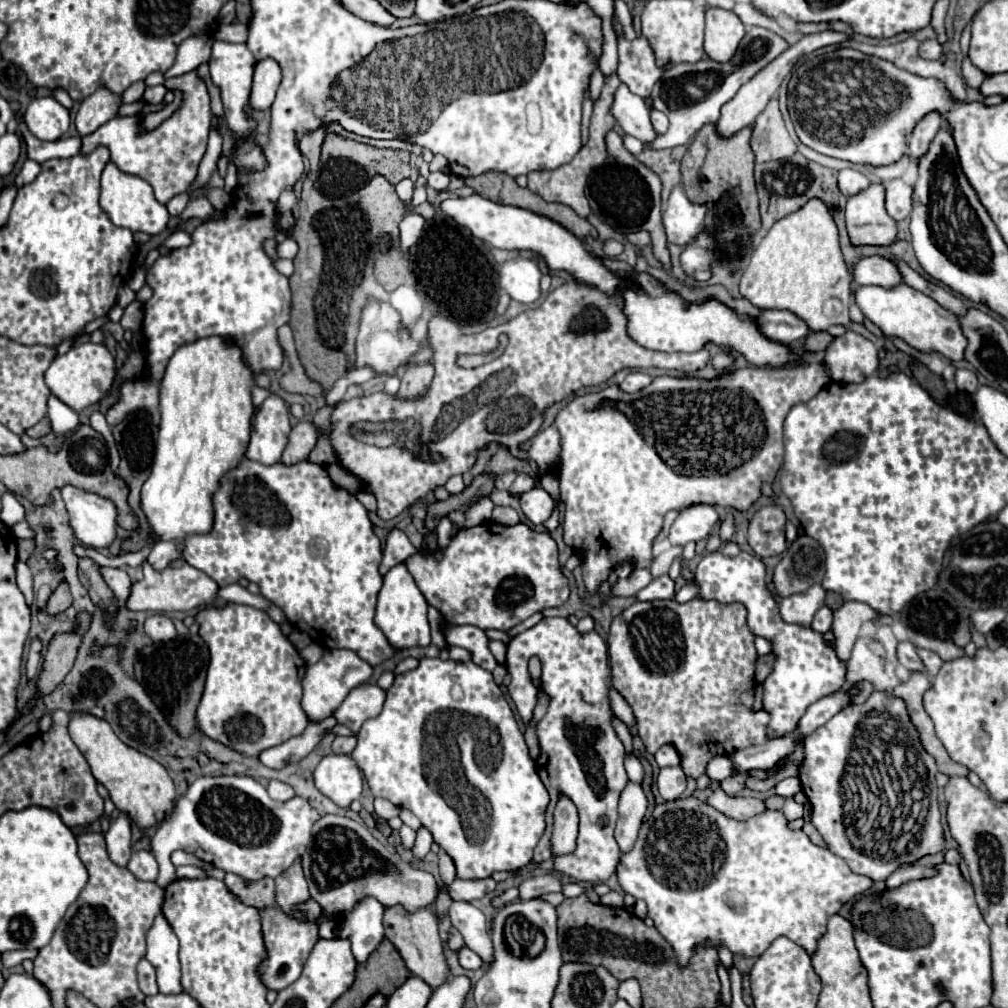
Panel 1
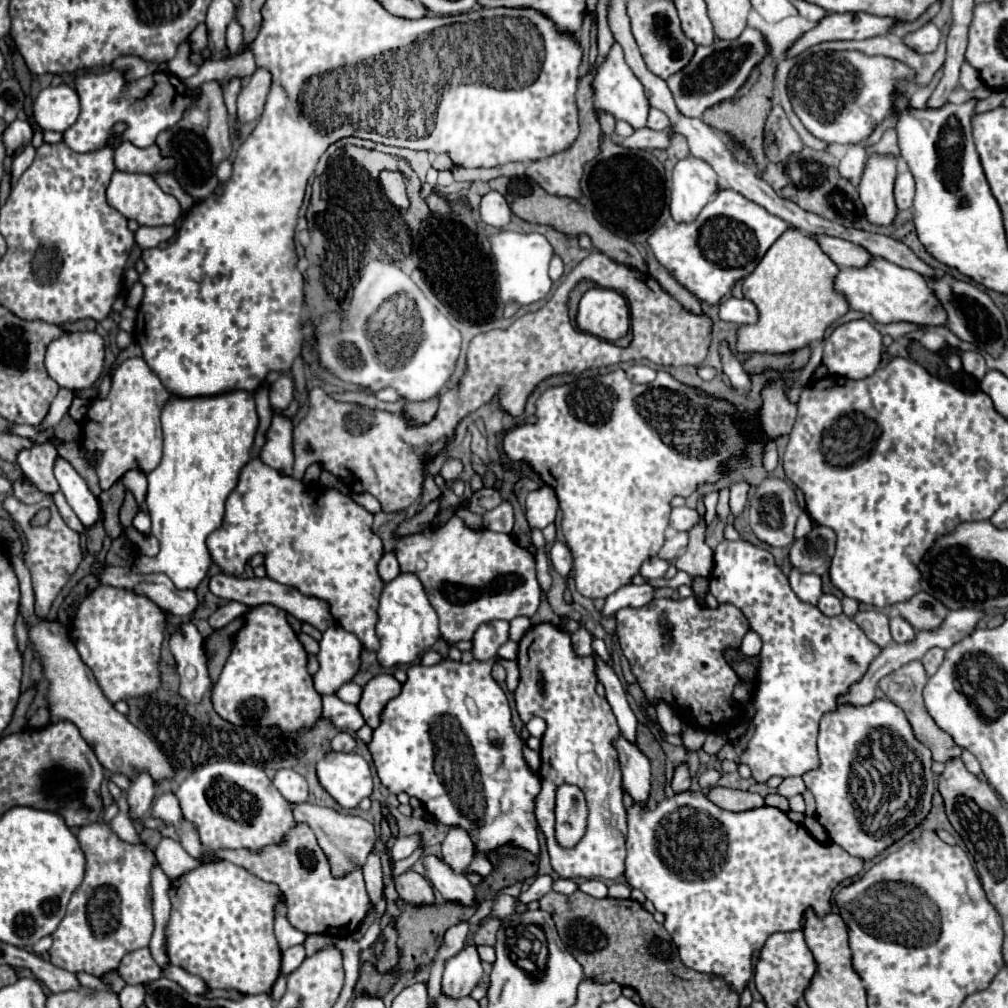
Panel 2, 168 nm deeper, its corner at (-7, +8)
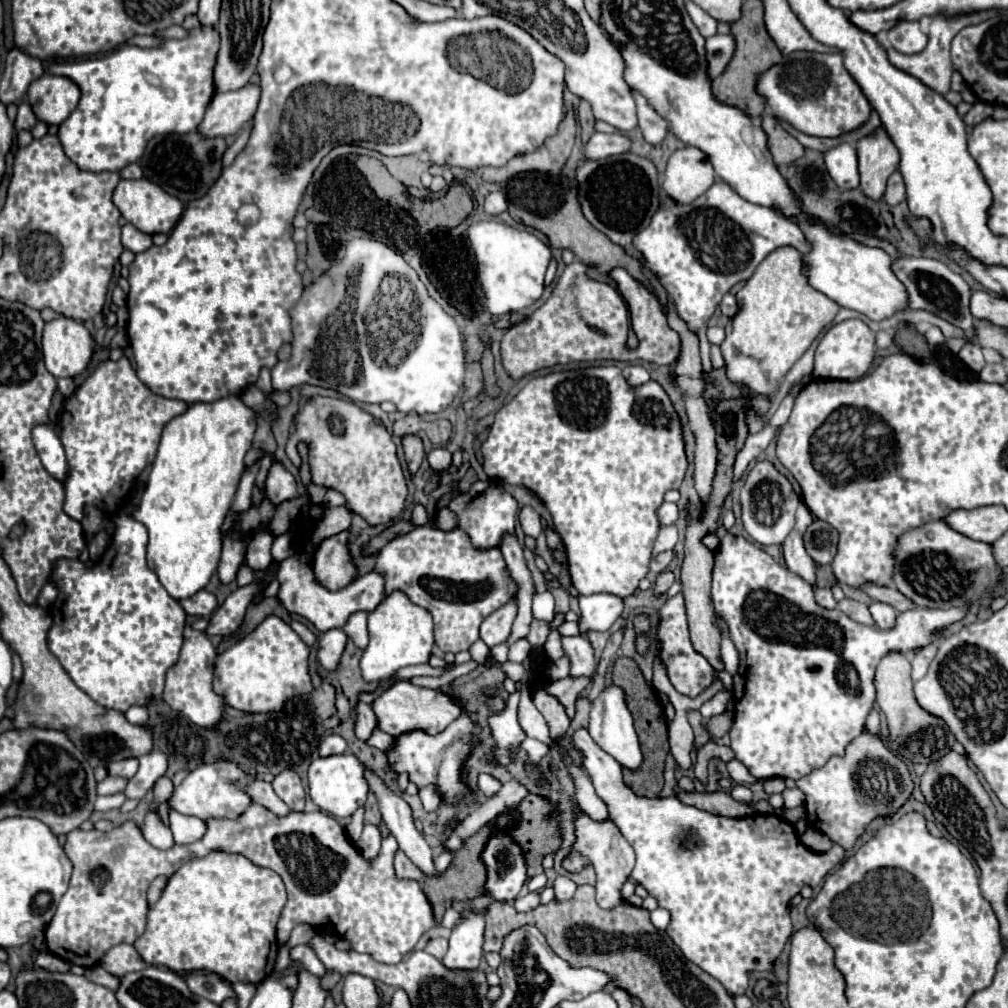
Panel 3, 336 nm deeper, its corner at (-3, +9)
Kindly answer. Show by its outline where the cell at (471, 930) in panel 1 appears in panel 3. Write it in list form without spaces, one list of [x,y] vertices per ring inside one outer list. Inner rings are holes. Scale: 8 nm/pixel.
[[[364,768],[364,778],[368,782],[370,792],[378,802],[378,810],[382,814],[384,824],[388,826],[390,834],[396,838],[400,850],[426,874],[434,876],[434,860],[432,850],[426,844],[424,836],[414,826],[414,816],[408,802],[394,790],[386,786],[386,782],[370,768]]]

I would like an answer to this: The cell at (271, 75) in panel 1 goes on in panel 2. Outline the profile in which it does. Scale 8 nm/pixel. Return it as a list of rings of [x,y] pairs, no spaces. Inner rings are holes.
[[[256,69],[256,73],[246,81],[238,95],[238,123],[254,121],[262,115],[266,97],[270,93],[272,75],[268,69]]]

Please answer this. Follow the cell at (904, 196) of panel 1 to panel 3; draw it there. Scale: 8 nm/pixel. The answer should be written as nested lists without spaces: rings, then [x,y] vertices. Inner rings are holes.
[[[896,170],[896,172],[888,178],[888,186],[886,186],[886,192],[884,192],[884,200],[886,200],[890,206],[894,206],[894,204],[900,204],[904,198],[906,198],[906,186],[904,186],[902,174]]]

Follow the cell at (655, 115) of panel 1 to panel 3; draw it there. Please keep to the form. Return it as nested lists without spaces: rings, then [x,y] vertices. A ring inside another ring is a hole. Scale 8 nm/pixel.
[[[632,92],[634,100],[636,100],[636,106],[638,106],[638,126],[644,134],[644,140],[650,142],[650,144],[660,144],[666,134],[668,134],[668,128],[666,128],[666,122],[654,112],[654,108],[650,108],[650,104],[646,104],[646,98],[640,94],[640,92]]]

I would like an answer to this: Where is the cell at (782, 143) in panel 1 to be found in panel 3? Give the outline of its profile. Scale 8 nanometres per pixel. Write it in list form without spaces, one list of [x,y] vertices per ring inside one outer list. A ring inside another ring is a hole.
[[[766,116],[762,120],[762,128],[764,132],[768,134],[768,140],[770,140],[770,152],[774,156],[774,162],[780,166],[780,164],[790,164],[794,160],[798,160],[802,154],[804,154],[804,146],[794,138],[790,136],[774,116]]]

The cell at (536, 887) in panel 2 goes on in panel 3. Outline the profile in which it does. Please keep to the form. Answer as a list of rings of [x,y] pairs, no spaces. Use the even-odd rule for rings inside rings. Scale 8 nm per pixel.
[[[530,892],[528,896],[520,896],[518,900],[514,900],[516,912],[530,912],[530,910],[534,910],[538,904],[540,904],[540,898],[538,898],[536,892]]]

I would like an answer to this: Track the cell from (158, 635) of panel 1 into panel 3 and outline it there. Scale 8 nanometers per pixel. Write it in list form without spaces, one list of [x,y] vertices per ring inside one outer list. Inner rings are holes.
[[[190,626],[184,630],[184,644],[180,650],[178,662],[168,670],[166,674],[166,688],[164,688],[164,702],[174,708],[176,712],[182,712],[194,726],[216,730],[218,722],[224,718],[224,708],[226,702],[220,694],[214,692],[212,688],[212,674],[214,674],[214,658],[216,658],[216,648],[208,640],[204,632],[198,632]]]

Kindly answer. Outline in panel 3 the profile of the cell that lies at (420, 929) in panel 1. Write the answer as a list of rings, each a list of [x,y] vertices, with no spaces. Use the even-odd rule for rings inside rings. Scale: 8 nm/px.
[[[398,850],[396,852],[396,858],[394,858],[394,868],[396,868],[396,872],[398,872],[398,876],[402,876],[402,878],[412,878],[412,880],[422,880],[422,872],[420,872],[420,868],[402,852],[402,850]]]

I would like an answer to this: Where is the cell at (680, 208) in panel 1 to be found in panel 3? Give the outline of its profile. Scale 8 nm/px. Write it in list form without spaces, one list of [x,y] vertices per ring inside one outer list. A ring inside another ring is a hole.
[[[686,146],[670,156],[662,188],[672,200],[690,204],[690,200],[702,196],[710,184],[714,184],[714,168],[700,148]]]

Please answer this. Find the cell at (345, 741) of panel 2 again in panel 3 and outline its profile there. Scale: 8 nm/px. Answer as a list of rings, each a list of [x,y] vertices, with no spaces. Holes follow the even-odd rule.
[[[330,734],[320,744],[320,756],[332,756],[332,754],[344,754],[344,752],[346,752],[346,742],[338,734]]]

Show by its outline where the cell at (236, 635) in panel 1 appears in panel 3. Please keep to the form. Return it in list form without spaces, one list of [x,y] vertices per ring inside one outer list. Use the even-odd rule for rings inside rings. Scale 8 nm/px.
[[[268,616],[258,628],[218,656],[214,666],[214,690],[222,694],[232,708],[244,712],[278,712],[290,696],[310,692],[308,658],[310,648],[300,636],[278,616]]]

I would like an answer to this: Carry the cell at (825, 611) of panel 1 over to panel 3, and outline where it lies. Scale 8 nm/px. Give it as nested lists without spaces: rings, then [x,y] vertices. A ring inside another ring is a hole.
[[[818,588],[818,590],[816,590],[816,602],[818,602],[822,608],[828,608],[828,610],[836,608],[836,600],[834,600],[830,588]]]

